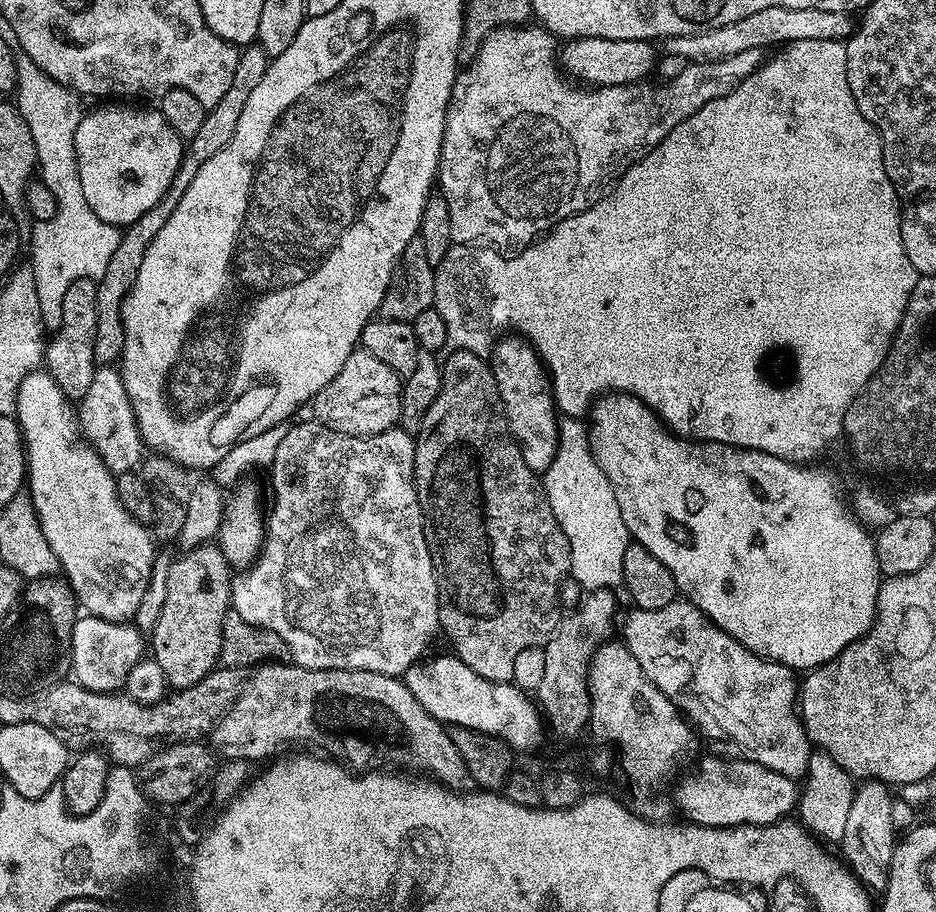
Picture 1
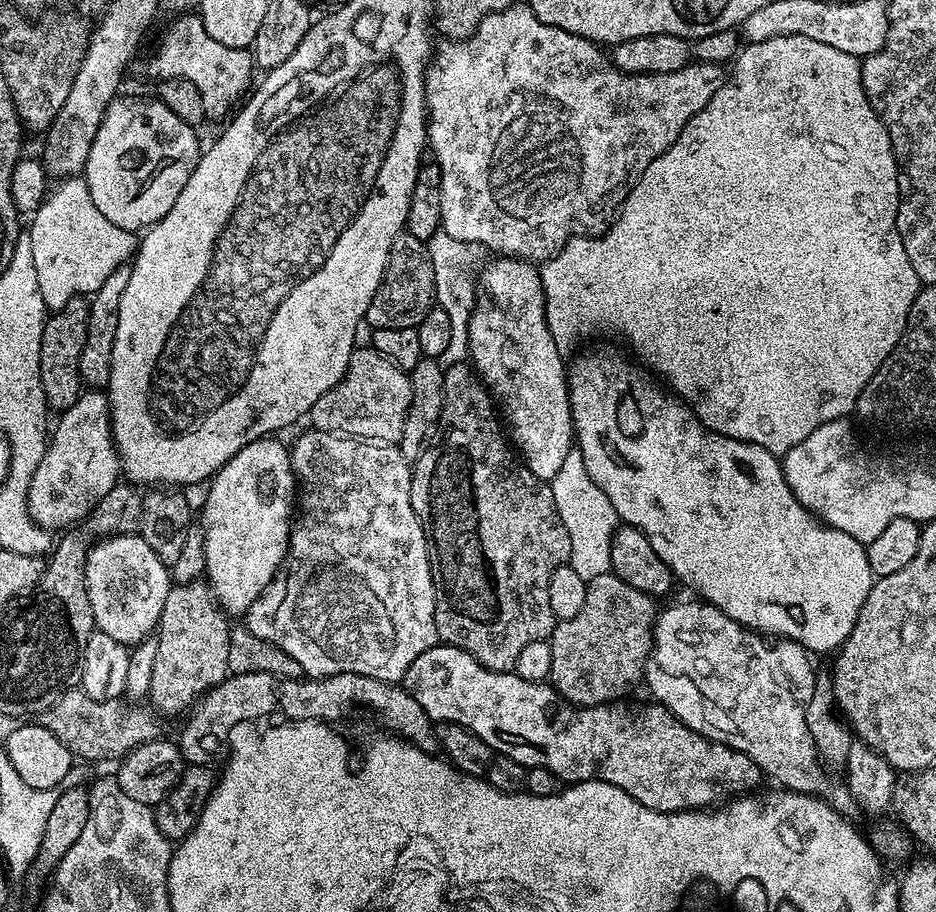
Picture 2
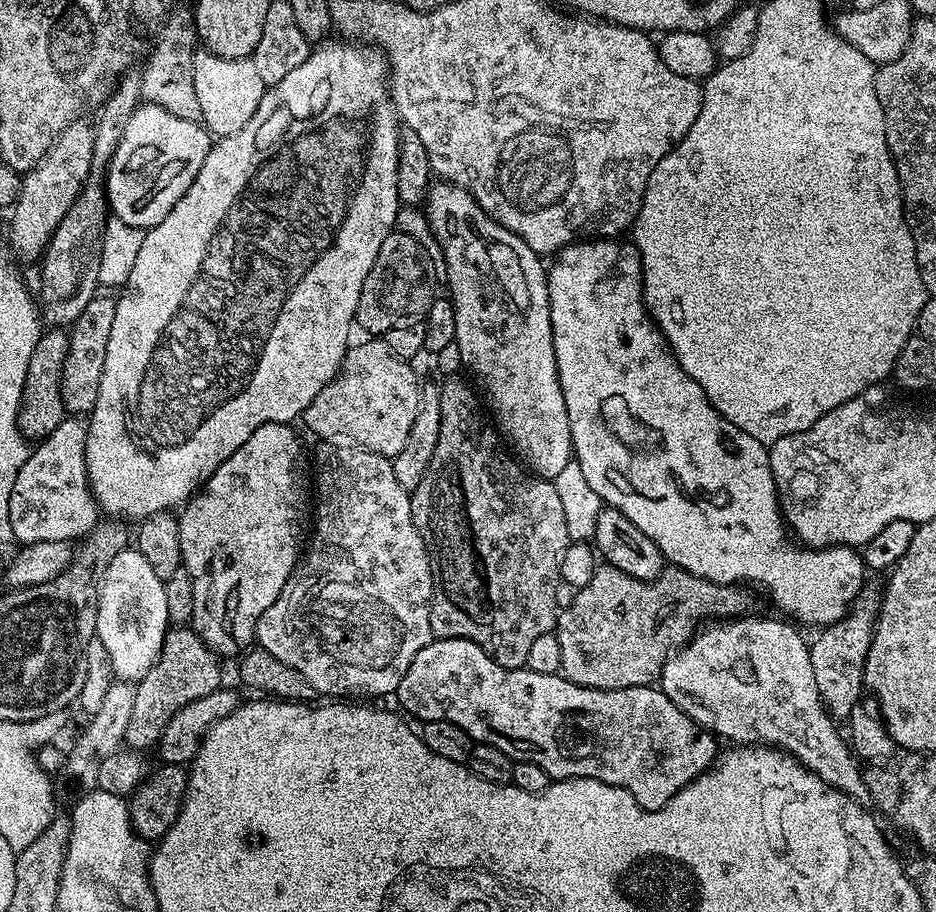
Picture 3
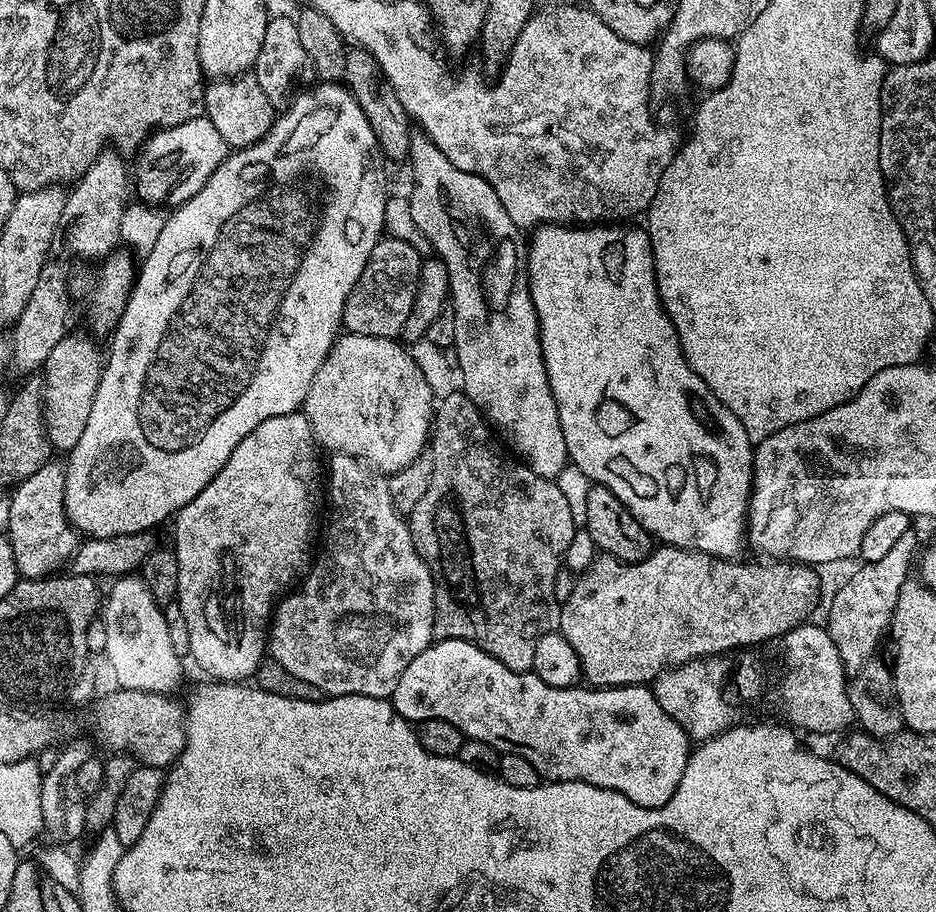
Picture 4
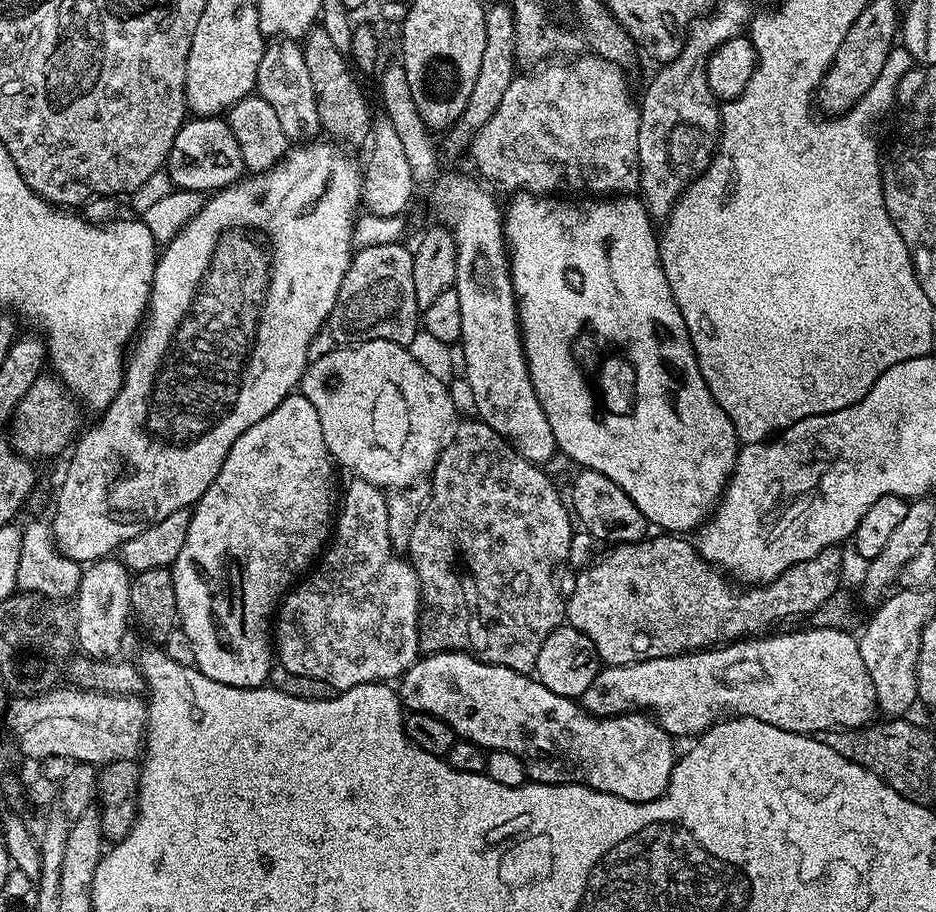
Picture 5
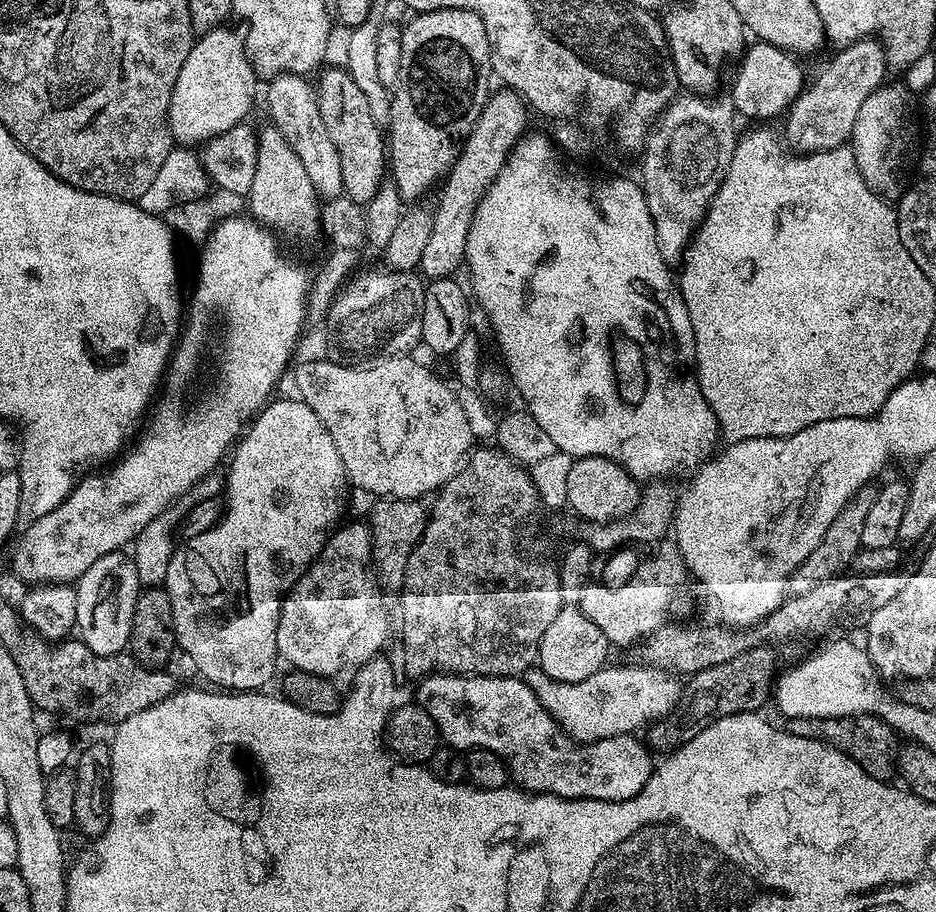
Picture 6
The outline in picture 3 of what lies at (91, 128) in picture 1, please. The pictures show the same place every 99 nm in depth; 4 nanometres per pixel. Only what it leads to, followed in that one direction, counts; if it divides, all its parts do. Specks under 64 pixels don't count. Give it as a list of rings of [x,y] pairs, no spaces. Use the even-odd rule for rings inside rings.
[[[151,102],[141,103],[133,110],[129,122],[125,124],[122,138],[107,168],[107,207],[111,215],[131,228],[147,230],[158,226],[158,222],[162,222],[162,218],[170,214],[174,202],[178,202],[178,198],[182,198],[182,194],[190,190],[198,170],[202,170],[202,162],[206,162],[206,154],[213,143],[213,137],[203,123],[178,118],[162,110],[162,106]]]

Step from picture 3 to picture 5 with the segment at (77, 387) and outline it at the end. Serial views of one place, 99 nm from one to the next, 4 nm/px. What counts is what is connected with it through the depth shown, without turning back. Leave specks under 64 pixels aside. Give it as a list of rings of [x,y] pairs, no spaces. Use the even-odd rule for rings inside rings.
[[[41,374],[13,410],[6,428],[7,439],[12,449],[29,458],[37,458],[47,448],[52,456],[59,452],[67,453],[81,431],[80,412],[82,413],[82,408],[77,397],[68,391],[67,386],[57,376]]]

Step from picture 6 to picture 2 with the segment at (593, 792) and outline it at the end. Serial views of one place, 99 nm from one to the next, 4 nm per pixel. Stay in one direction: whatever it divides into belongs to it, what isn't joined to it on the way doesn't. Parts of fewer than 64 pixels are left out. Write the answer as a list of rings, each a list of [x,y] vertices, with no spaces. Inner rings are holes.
[[[443,642],[433,644],[425,652],[418,654],[418,658],[414,658],[414,662],[410,662],[410,670],[406,670],[402,684],[414,698],[414,702],[418,702],[418,706],[422,706],[422,710],[426,710],[426,714],[431,720],[434,722],[445,720],[446,722],[454,722],[458,726],[466,726],[466,730],[478,734],[478,738],[482,738],[482,742],[486,742],[486,746],[490,746],[493,753],[506,758],[514,758],[514,762],[524,765],[527,769],[545,768],[550,770],[561,782],[579,782],[581,780],[610,782],[610,786],[618,786],[618,790],[626,790],[626,794],[630,794],[630,798],[642,802],[642,806],[646,806],[650,810],[658,810],[659,812],[703,810],[717,802],[724,802],[744,793],[755,793],[759,789],[756,787],[759,786],[760,779],[762,780],[760,767],[749,756],[734,750],[729,744],[724,744],[720,740],[713,740],[712,737],[704,735],[701,731],[690,730],[690,726],[686,726],[669,708],[662,704],[647,702],[648,704],[642,705],[641,708],[627,708],[624,702],[609,702],[607,704],[595,704],[589,708],[578,708],[576,705],[563,700],[556,689],[547,683],[526,682],[526,678],[516,675],[515,671],[495,672],[486,666],[482,666],[482,662],[478,662],[470,654],[466,654],[466,650],[455,648]]]

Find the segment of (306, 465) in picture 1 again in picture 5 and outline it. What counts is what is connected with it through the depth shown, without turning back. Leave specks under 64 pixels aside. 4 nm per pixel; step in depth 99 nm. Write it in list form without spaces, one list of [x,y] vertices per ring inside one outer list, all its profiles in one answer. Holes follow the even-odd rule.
[[[352,478],[348,489],[343,489],[342,499],[338,504],[338,515],[334,520],[334,531],[330,536],[330,543],[323,549],[318,563],[285,595],[278,608],[278,615],[274,620],[274,652],[278,663],[294,674],[318,678],[319,681],[328,682],[335,690],[353,688],[359,684],[378,684],[392,682],[404,675],[404,671],[418,659],[420,652],[420,583],[416,571],[411,563],[399,551],[392,547],[390,542],[390,522],[386,518],[385,493],[370,482],[359,478]]]

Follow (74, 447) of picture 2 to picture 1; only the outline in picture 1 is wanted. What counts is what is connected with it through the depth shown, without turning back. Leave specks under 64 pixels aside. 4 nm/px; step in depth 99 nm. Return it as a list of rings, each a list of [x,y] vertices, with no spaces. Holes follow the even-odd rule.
[[[97,367],[90,390],[86,390],[84,397],[78,401],[78,419],[84,439],[92,445],[112,473],[135,472],[139,469],[146,455],[146,445],[140,436],[130,394],[126,394],[119,367]]]

